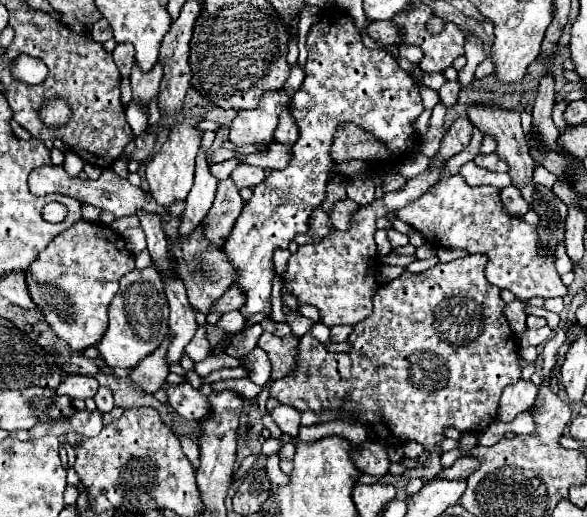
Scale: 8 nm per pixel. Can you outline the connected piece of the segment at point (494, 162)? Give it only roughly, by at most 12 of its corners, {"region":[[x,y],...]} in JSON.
{"region":[[480,153],[474,159],[478,167],[490,171],[508,171],[504,159],[496,153]]}

